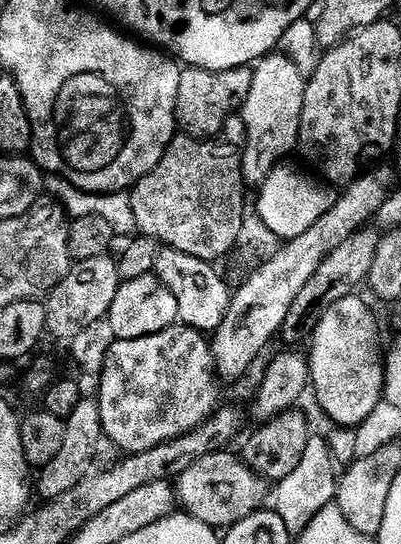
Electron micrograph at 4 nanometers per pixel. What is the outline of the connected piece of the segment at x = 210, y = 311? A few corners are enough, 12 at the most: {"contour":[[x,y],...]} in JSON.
{"contour":[[162,246],[157,278],[175,293],[179,320],[212,333],[231,287],[212,263]]}

